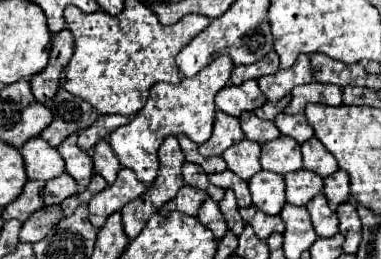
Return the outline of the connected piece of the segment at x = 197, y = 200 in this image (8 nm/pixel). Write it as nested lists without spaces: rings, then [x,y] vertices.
[[[183,186],[183,188],[177,192],[177,196],[159,210],[159,214],[165,216],[165,214],[169,214],[169,212],[173,212],[173,210],[179,210],[179,212],[185,212],[185,214],[189,214],[189,216],[197,216],[197,210],[199,210],[199,206],[201,206],[205,200],[207,200],[207,192],[205,192],[205,190],[193,188],[193,186]]]

